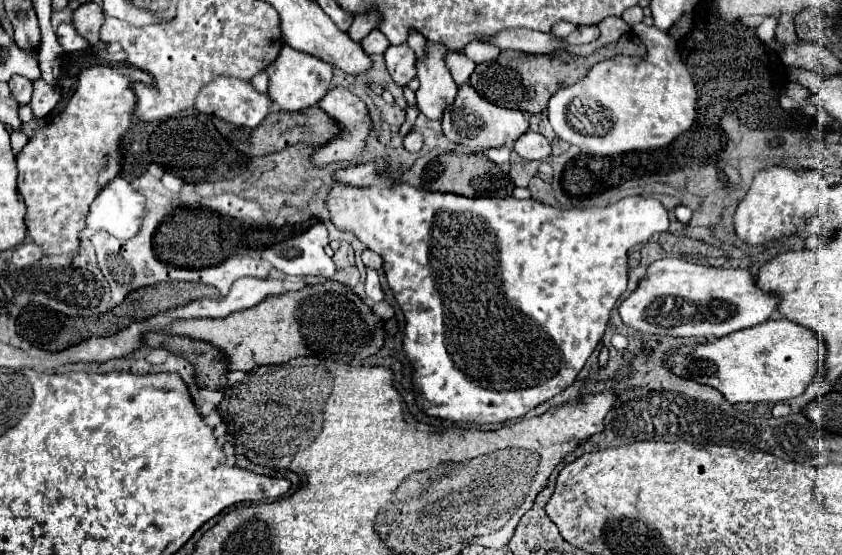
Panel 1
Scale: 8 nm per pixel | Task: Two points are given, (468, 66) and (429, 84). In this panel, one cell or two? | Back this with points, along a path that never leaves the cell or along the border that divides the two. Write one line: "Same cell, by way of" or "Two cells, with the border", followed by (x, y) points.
Two cells, with the border (451, 52), (446, 57), (446, 63), (448, 69), (450, 70), (450, 73), (452, 74), (453, 80), (456, 82), (456, 85), (459, 86)

